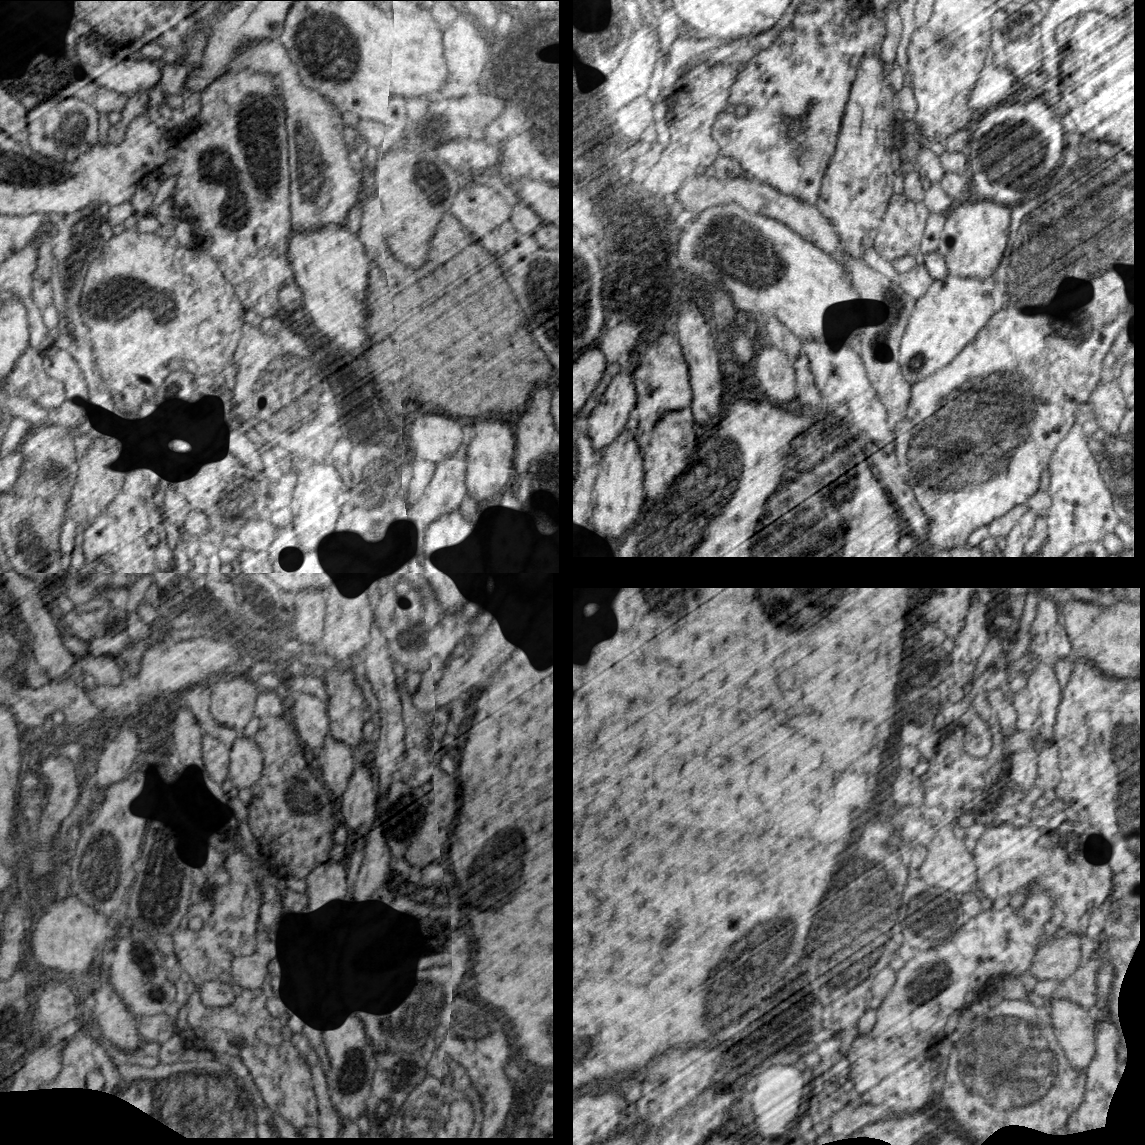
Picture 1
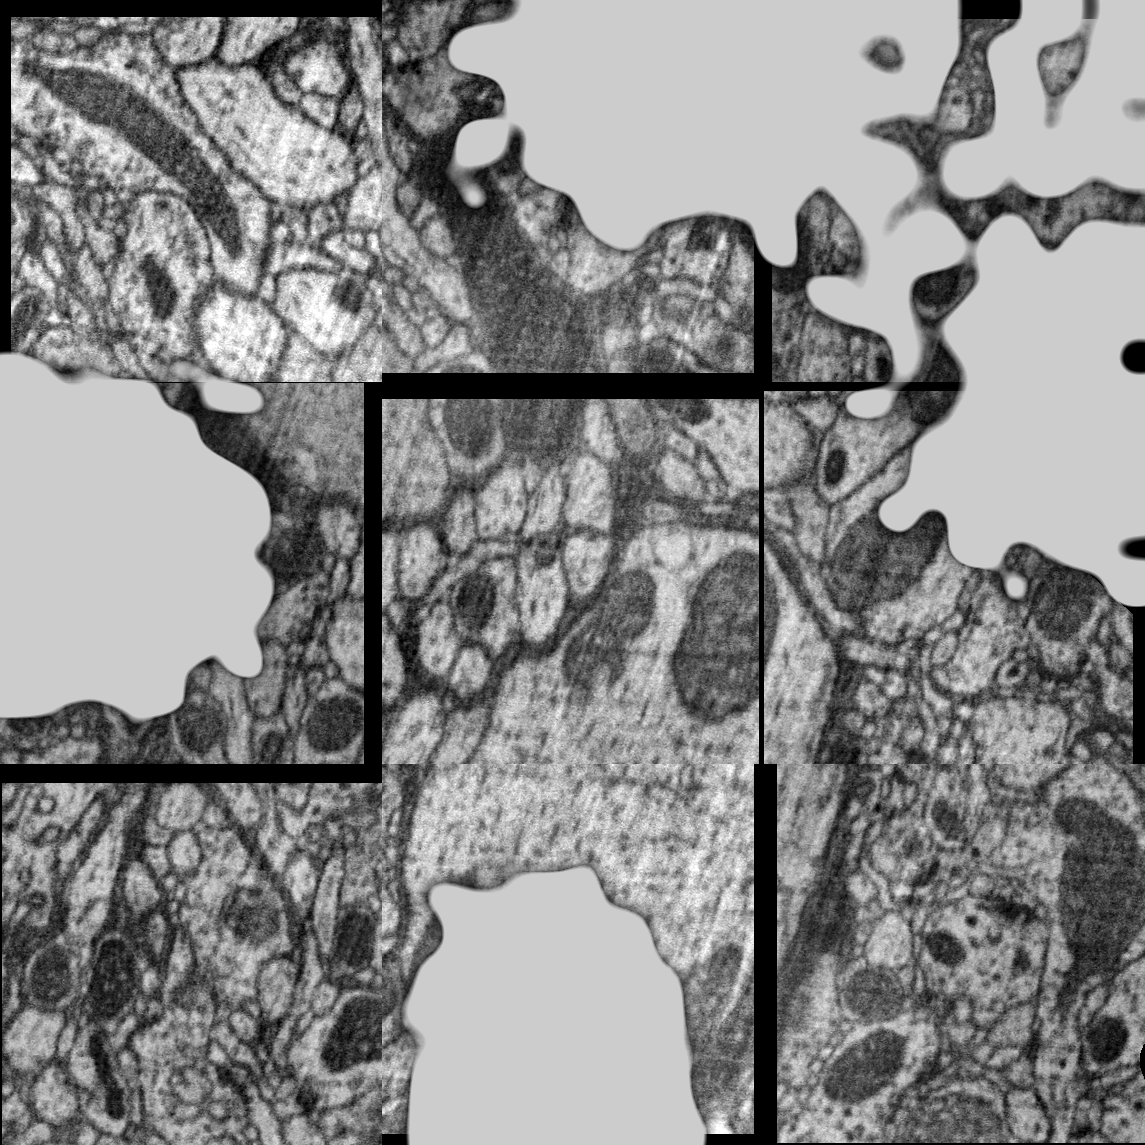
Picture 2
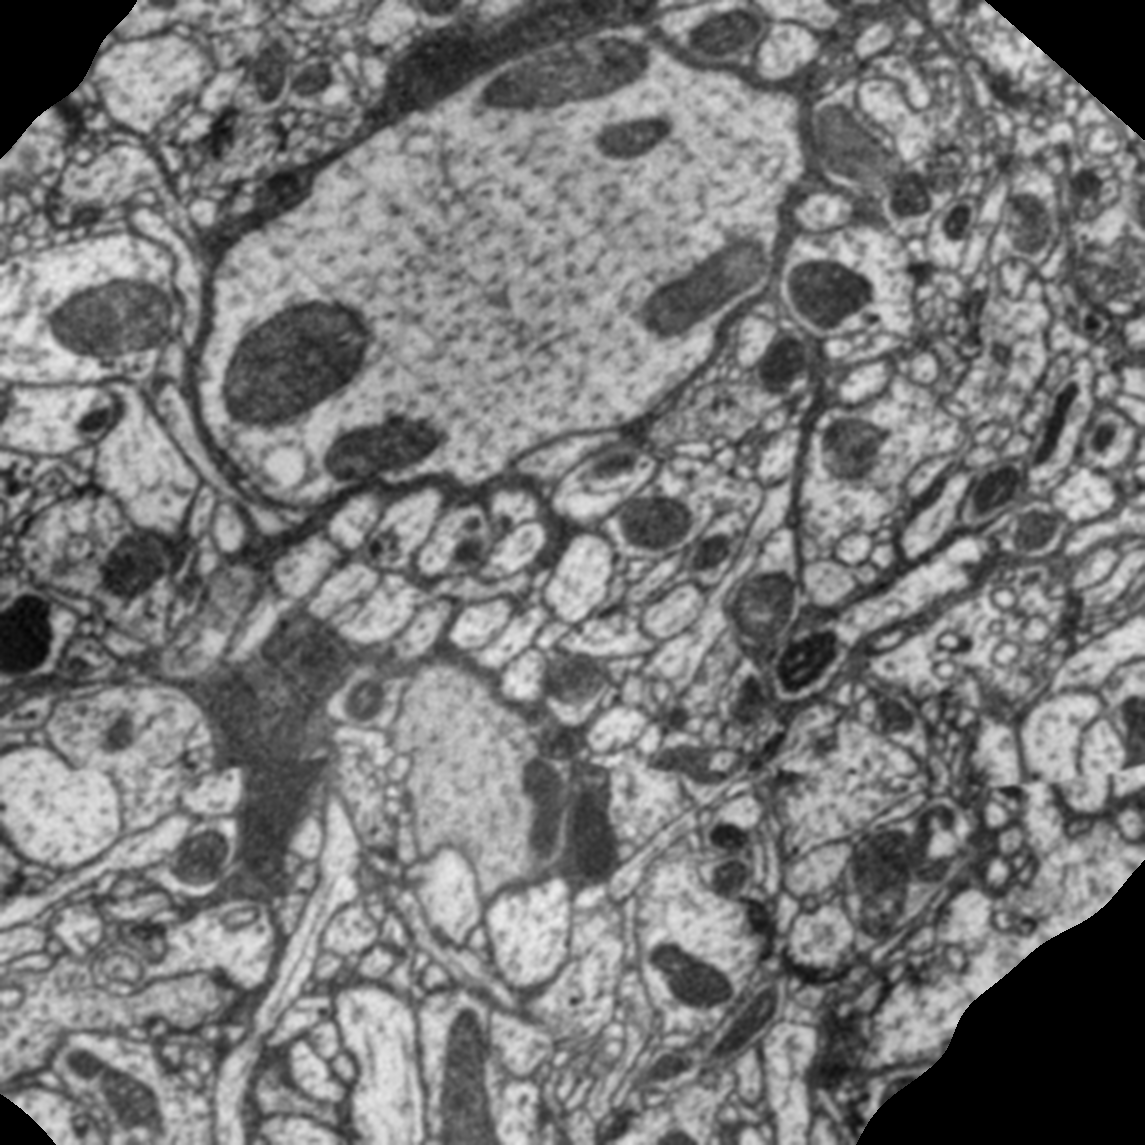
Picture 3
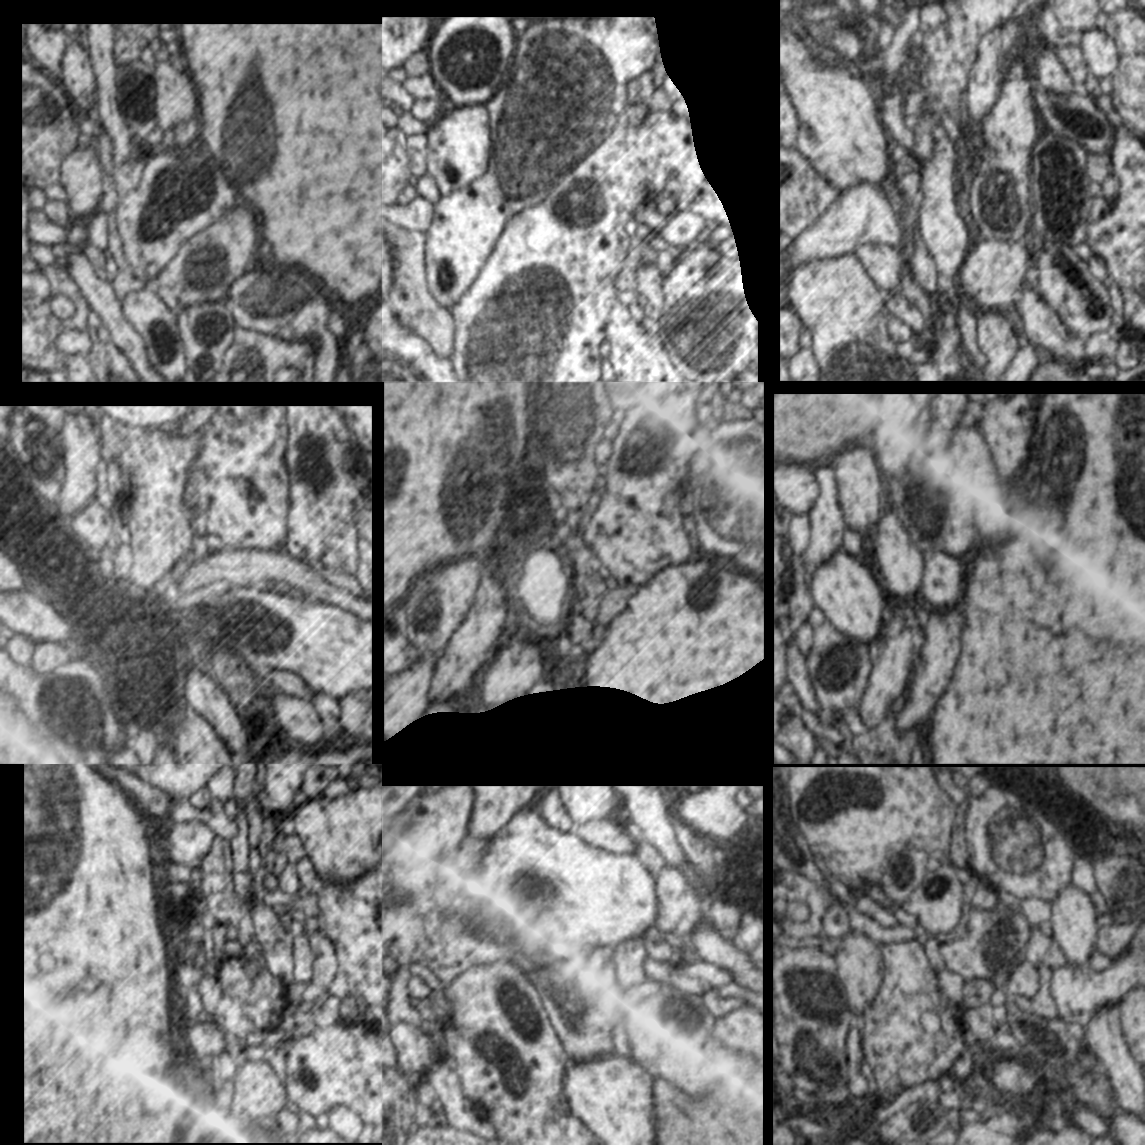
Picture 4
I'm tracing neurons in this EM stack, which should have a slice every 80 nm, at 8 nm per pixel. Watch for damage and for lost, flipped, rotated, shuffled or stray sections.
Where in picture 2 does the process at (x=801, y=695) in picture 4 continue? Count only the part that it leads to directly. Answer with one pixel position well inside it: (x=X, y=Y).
(x=294, y=699)

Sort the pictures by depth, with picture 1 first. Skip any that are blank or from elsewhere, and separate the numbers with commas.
1, 4, 2, 3

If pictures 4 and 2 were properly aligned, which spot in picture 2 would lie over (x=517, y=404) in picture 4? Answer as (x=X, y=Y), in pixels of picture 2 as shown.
(x=734, y=978)

